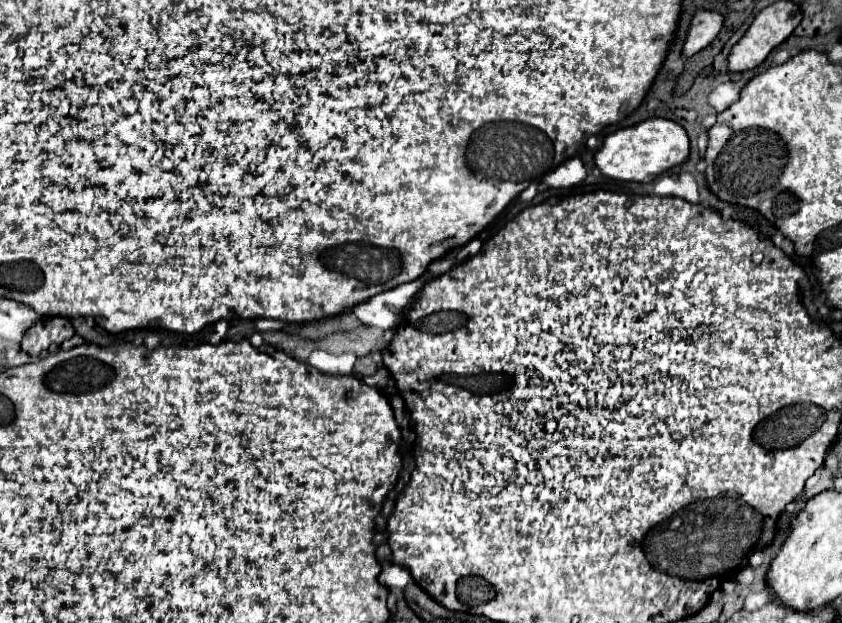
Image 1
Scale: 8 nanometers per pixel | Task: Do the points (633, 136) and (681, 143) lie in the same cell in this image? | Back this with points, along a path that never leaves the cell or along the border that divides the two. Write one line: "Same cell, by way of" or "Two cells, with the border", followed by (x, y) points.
Same cell, by way of (646, 148)

